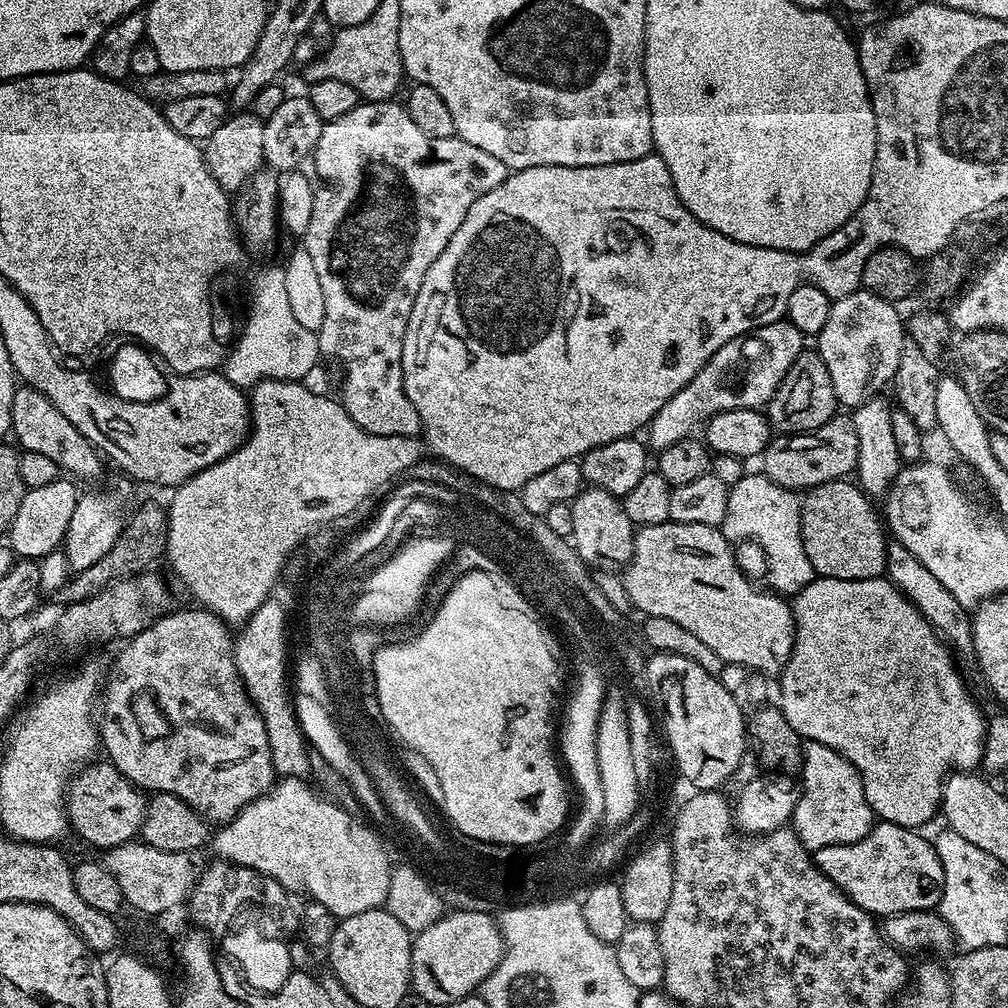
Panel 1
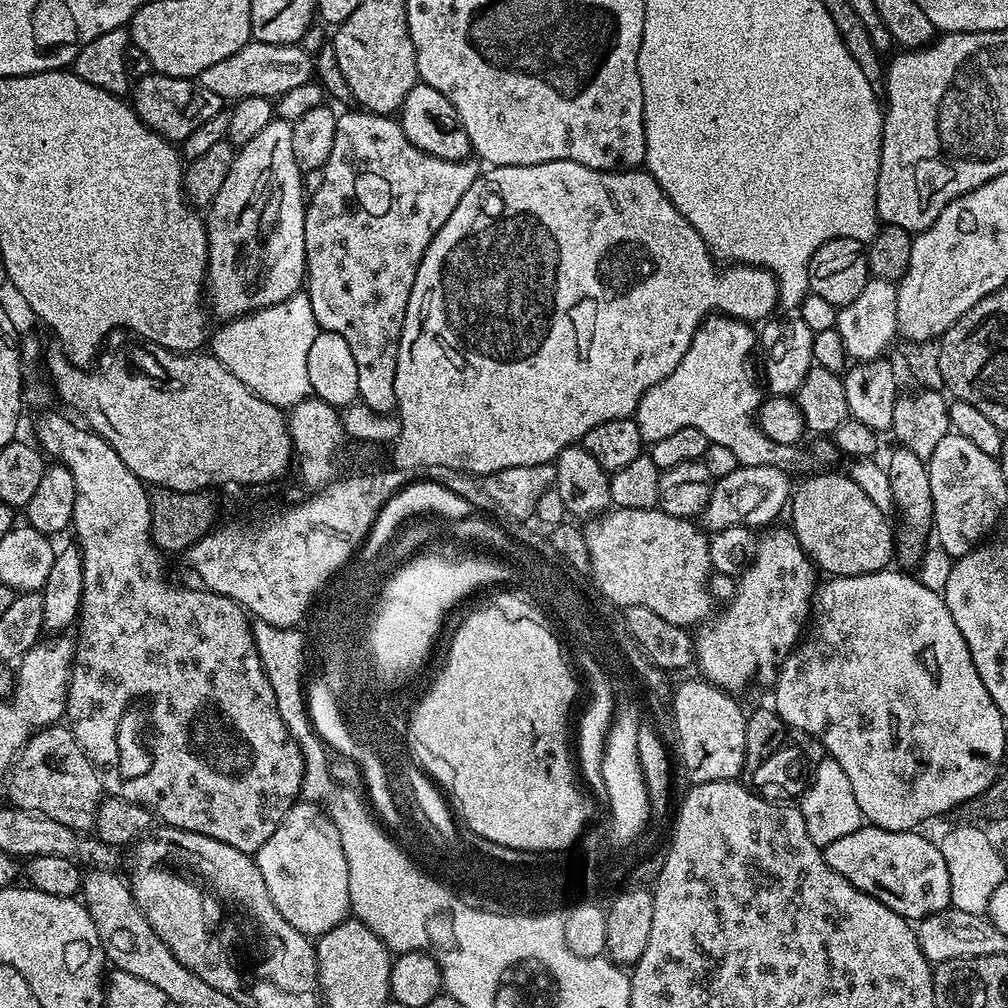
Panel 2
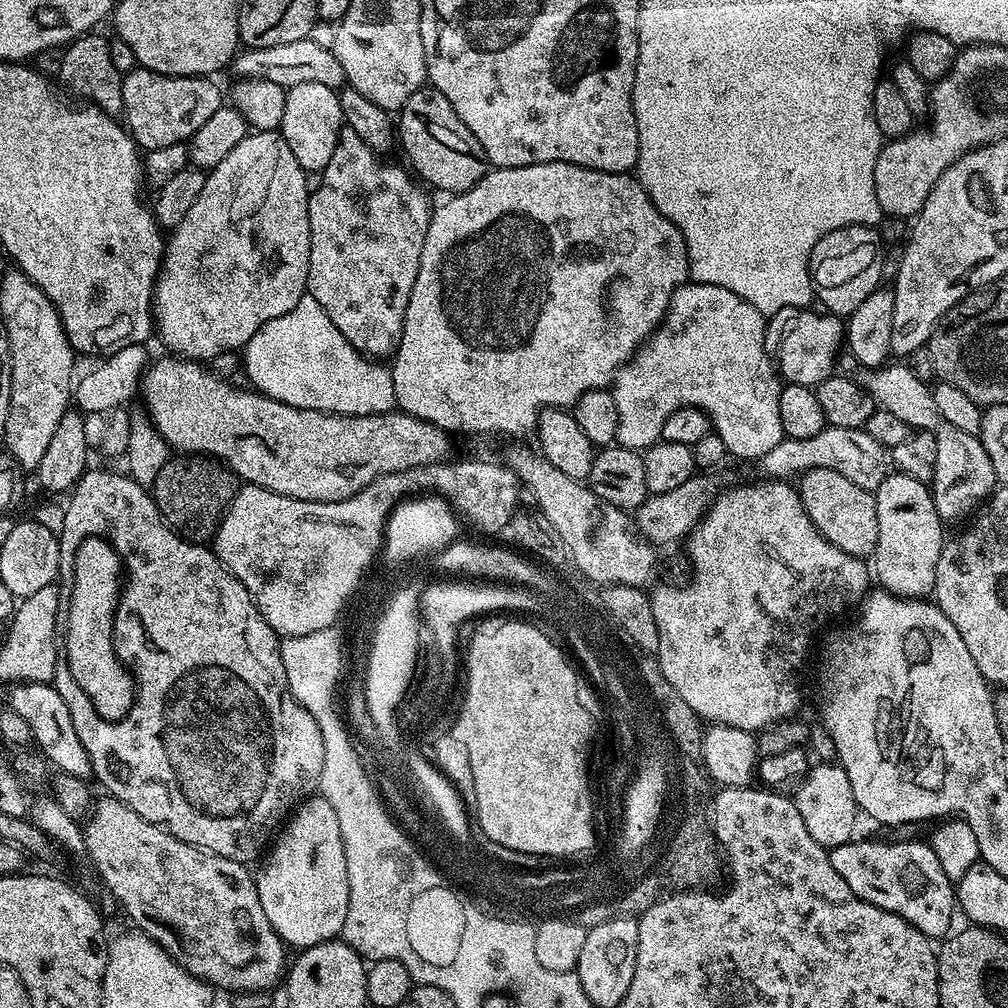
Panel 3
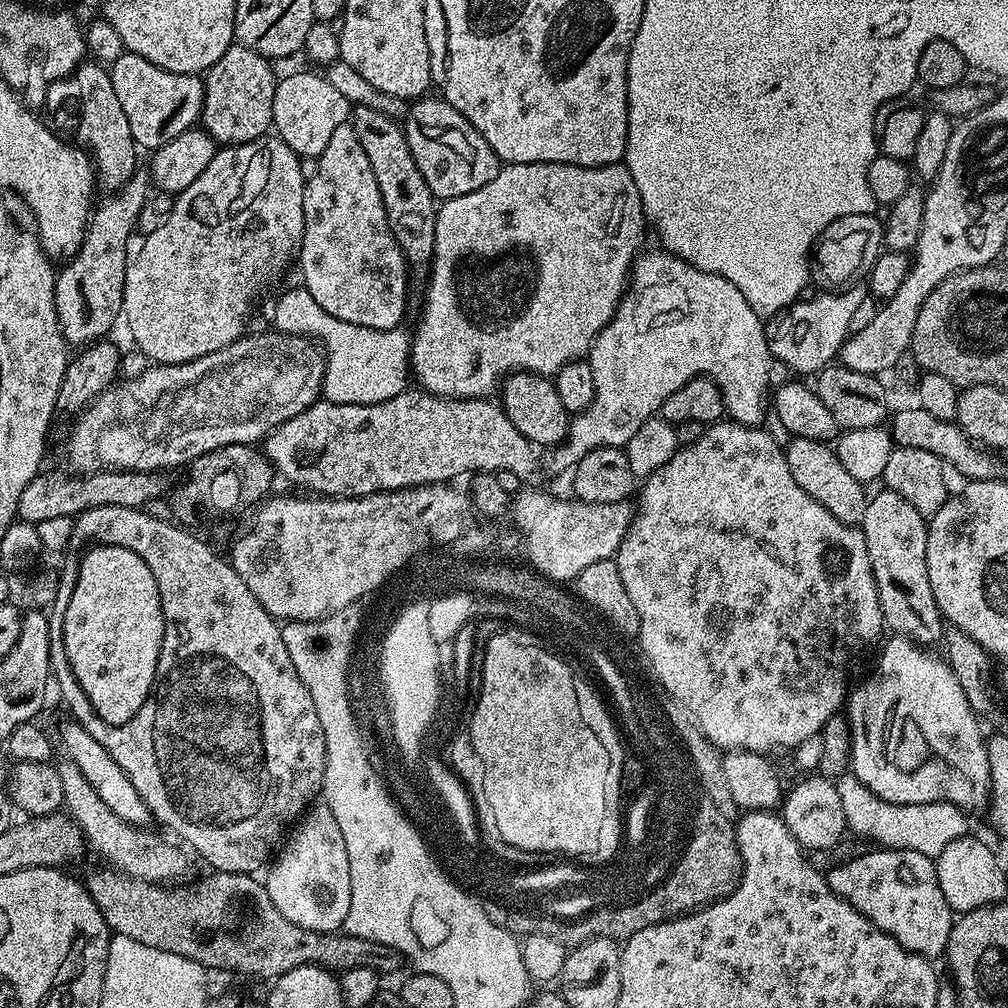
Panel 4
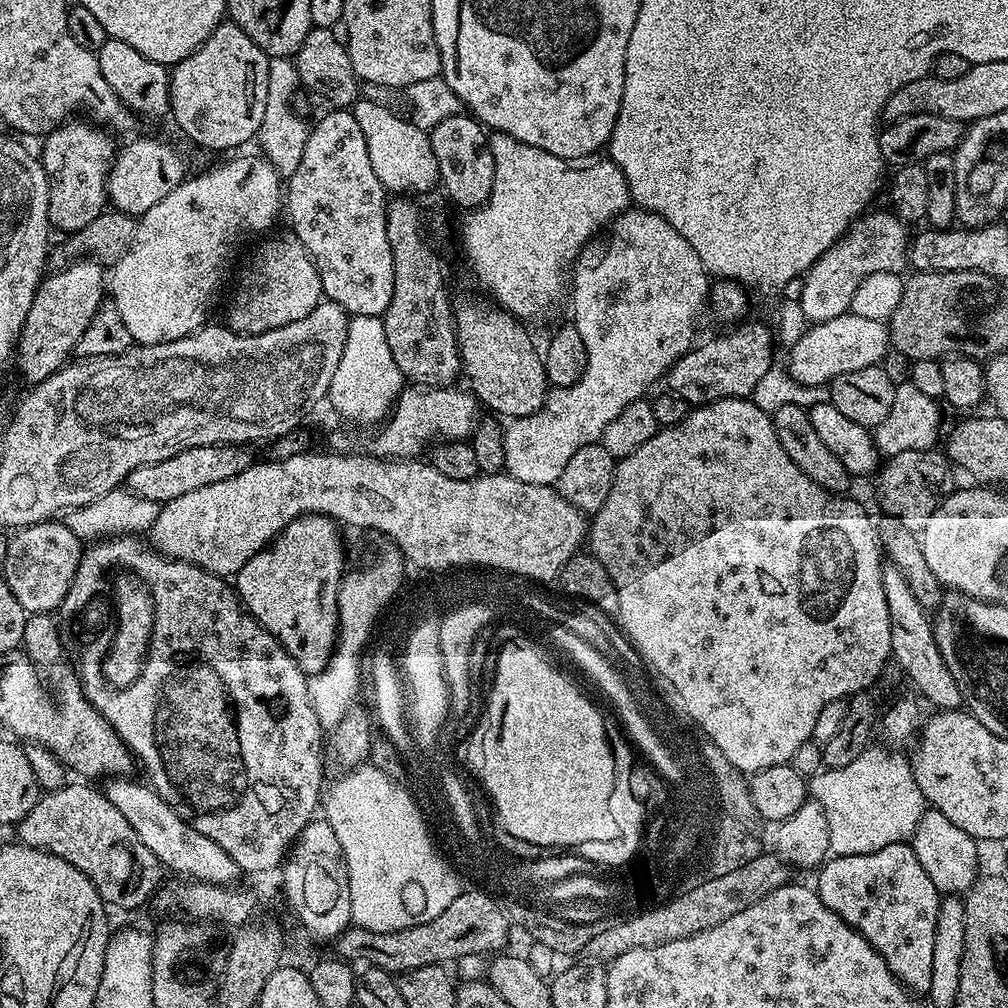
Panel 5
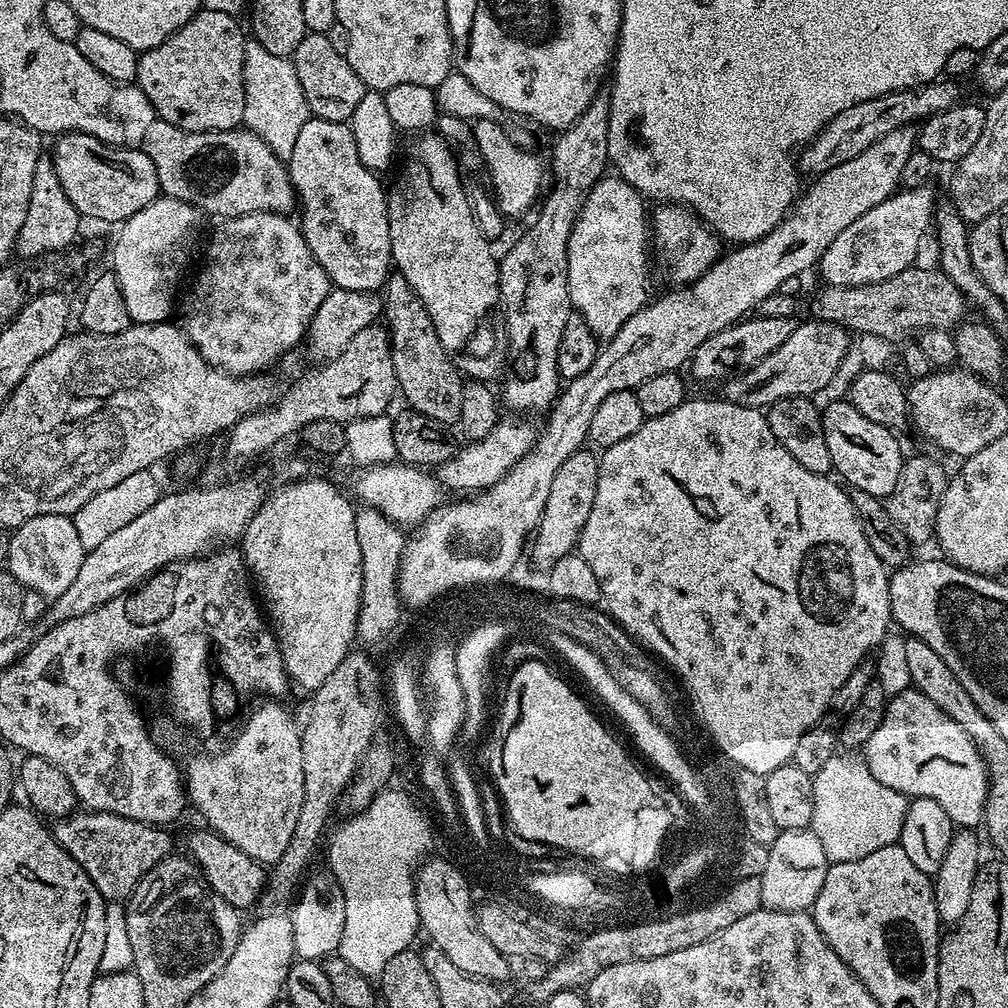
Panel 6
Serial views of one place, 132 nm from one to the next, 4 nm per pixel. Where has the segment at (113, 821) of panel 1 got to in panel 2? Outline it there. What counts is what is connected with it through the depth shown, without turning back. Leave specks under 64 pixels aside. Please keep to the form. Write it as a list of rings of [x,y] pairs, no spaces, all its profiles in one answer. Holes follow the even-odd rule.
[[[67,726],[42,728],[34,733],[12,761],[12,771],[8,773],[6,796],[12,799],[9,800],[11,807],[54,818],[54,822],[62,822],[62,826],[70,826],[81,834],[95,825],[104,795],[100,773]]]

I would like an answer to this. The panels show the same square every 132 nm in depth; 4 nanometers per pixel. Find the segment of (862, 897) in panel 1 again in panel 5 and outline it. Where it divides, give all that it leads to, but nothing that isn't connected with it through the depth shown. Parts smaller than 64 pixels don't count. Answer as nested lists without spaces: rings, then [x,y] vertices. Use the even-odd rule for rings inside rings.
[[[911,843],[891,844],[882,850],[861,856],[832,856],[819,872],[820,877],[814,881],[816,892],[824,905],[839,916],[849,915],[848,903],[855,898],[856,892],[862,891],[863,888],[880,888],[880,901],[877,902],[876,908],[881,912],[880,920],[884,925],[880,928],[878,947],[884,954],[896,951],[896,956],[900,960],[906,959],[907,956],[916,960],[916,964],[908,968],[906,984],[913,993],[927,993],[930,986],[930,962],[934,954],[934,926],[942,896],[937,892],[934,882],[930,882],[926,870],[922,870]],[[903,908],[916,915],[916,928],[888,924]],[[912,943],[916,943],[916,948],[907,952],[908,944]]]

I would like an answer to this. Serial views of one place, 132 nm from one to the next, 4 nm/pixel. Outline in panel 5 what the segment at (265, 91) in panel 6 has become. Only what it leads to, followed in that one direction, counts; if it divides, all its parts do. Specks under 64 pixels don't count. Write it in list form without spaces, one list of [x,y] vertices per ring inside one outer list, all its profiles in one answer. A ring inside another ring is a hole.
[[[273,56],[268,62],[268,77],[266,78],[266,114],[262,114],[262,126],[258,133],[259,151],[265,160],[274,166],[281,178],[287,178],[298,170],[298,162],[302,162],[302,150],[306,150],[309,123],[292,109],[292,99],[296,91],[301,91],[302,85],[298,78],[295,59],[286,56]]]

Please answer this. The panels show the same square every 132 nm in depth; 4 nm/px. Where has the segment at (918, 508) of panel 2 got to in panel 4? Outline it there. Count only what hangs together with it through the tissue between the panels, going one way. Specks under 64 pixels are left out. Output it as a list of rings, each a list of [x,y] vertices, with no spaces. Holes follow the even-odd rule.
[[[880,490],[866,506],[866,514],[858,525],[866,538],[870,566],[882,606],[884,623],[893,633],[907,636],[921,646],[932,646],[941,639],[946,627],[930,590],[930,570],[926,566],[928,520],[902,494]]]

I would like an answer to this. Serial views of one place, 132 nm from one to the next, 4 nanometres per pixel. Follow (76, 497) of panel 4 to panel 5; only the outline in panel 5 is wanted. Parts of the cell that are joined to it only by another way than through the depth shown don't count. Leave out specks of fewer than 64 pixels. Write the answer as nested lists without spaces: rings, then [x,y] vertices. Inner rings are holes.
[[[238,444],[194,446],[190,450],[182,450],[182,454],[174,454],[174,458],[162,458],[162,462],[138,466],[138,470],[128,475],[126,488],[138,498],[162,505],[174,498],[182,498],[182,494],[190,494],[190,490],[198,490],[214,482],[226,482],[226,478],[242,474],[242,470],[246,470],[254,462],[252,450],[251,447]]]

